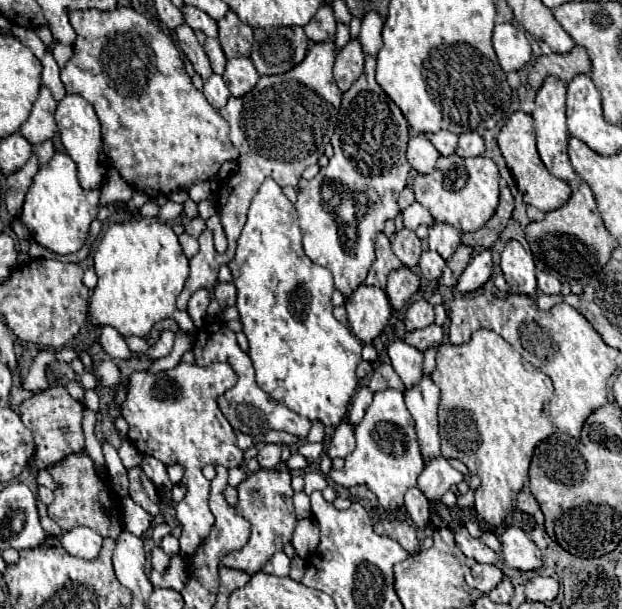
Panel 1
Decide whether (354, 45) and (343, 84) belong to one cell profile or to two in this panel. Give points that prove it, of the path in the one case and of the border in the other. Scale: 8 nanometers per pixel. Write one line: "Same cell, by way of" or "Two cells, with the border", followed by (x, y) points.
Same cell, by way of (348, 72), (344, 84)

